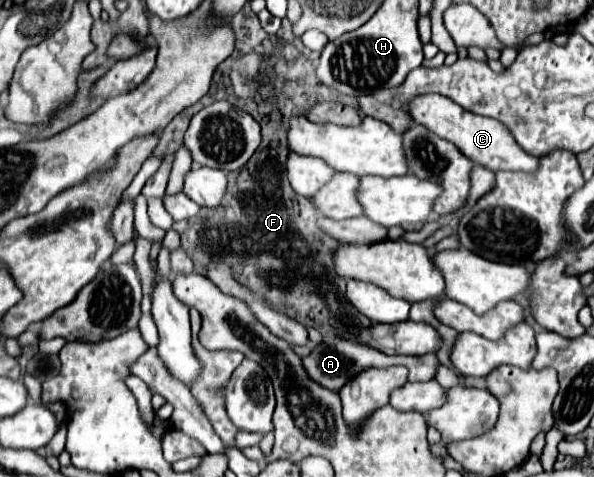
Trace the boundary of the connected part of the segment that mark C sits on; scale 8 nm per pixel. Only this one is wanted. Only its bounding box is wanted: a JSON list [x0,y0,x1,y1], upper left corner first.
[407,94,539,174]

